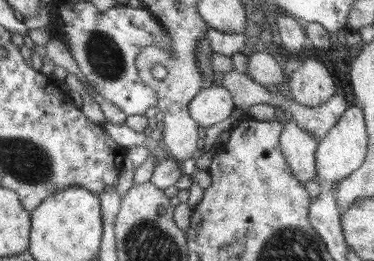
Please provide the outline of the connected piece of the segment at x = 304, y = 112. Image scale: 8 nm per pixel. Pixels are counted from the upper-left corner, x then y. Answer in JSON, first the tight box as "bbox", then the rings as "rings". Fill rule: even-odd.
{"bbox":[271,91,349,141],"rings":[[[337,91],[327,102],[315,108],[297,104],[292,98],[285,99],[280,93],[271,94],[271,101],[288,114],[297,126],[312,134],[319,141],[337,125],[339,118],[349,108],[349,102]]]}

